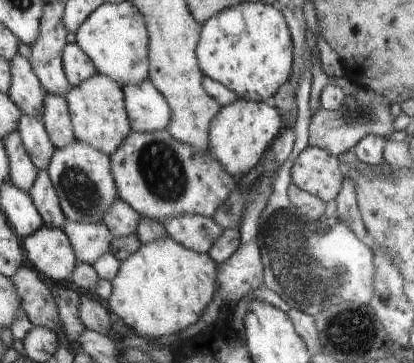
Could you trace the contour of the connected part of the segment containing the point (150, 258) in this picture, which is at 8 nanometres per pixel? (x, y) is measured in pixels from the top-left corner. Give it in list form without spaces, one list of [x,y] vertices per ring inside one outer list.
[[[170,236],[152,241],[138,247],[134,255],[120,262],[120,271],[111,281],[112,291],[108,298],[110,312],[118,315],[126,325],[130,325],[136,333],[153,339],[169,336],[186,330],[197,323],[204,309],[216,294],[217,264],[207,253],[196,253],[176,243]]]

